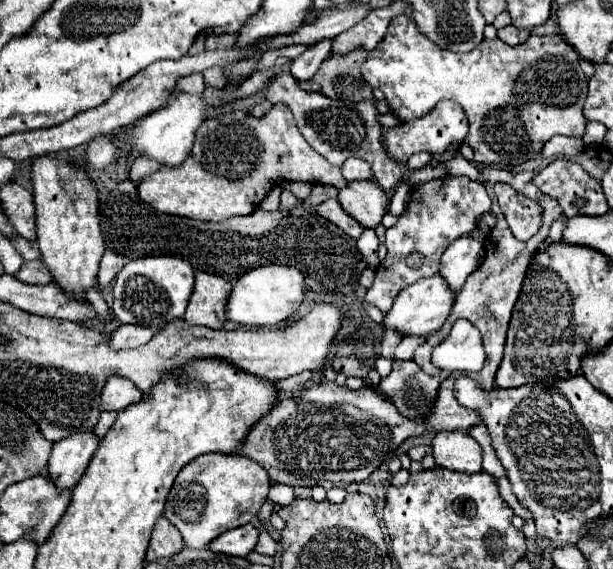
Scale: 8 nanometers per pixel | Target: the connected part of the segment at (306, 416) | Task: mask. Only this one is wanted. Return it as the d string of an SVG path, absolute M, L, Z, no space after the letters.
M448 376L440 384L430 412L420 420L402 416L390 400L370 386L348 390L334 382L314 384L304 388L298 398L282 398L278 408L250 430L240 454L248 454L262 464L274 482L300 486L318 484L326 490L334 486L346 488L352 482L366 480L408 438L446 430L468 432L482 422L476 410L464 408L454 398L454 378L456 376Z

